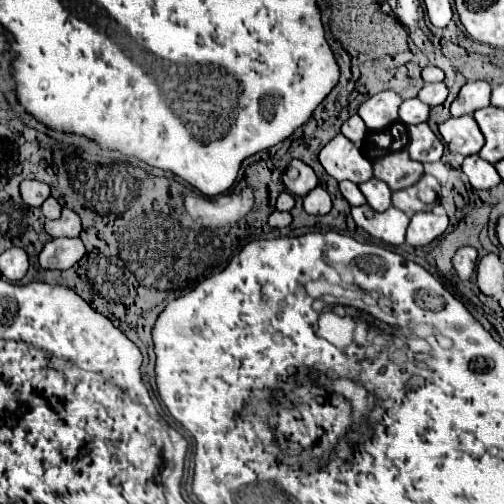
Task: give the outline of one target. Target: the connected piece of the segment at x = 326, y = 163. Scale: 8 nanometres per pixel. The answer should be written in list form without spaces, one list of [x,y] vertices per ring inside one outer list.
[[[342,133],[320,151],[320,163],[336,181],[348,179],[352,183],[364,183],[372,179],[372,163]]]

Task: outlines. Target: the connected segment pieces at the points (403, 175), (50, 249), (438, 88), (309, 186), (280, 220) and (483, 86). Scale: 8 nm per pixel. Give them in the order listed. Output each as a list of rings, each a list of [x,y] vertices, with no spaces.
[[[406,149],[390,153],[374,163],[374,177],[382,179],[392,191],[414,185],[422,177],[422,173],[422,163],[410,159]]]
[[[60,237],[44,245],[40,253],[40,265],[44,269],[70,269],[86,255],[86,247],[80,237]]]
[[[428,83],[418,93],[418,99],[430,107],[442,105],[446,101],[446,97],[448,97],[448,87],[444,83]]]
[[[292,159],[284,173],[284,185],[292,195],[304,197],[318,185],[318,177],[310,165],[306,165],[300,159]]]
[[[274,211],[268,217],[268,223],[270,227],[288,227],[292,223],[292,215],[288,211]]]
[[[472,81],[466,83],[458,97],[452,103],[452,117],[462,117],[474,113],[476,109],[490,105],[490,83],[486,81]]]

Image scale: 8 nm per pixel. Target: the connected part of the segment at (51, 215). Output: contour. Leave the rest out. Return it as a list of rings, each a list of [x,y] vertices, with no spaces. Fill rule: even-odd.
[[[48,197],[40,209],[42,209],[42,213],[46,215],[46,219],[56,219],[56,217],[60,217],[62,205],[60,205],[54,197]]]

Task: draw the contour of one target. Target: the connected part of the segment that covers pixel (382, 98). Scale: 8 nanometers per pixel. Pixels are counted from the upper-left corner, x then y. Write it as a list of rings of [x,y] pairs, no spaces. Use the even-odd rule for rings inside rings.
[[[386,89],[382,93],[372,95],[368,101],[364,101],[358,109],[358,115],[362,117],[368,129],[380,131],[398,121],[400,103],[402,103],[402,97],[396,91]]]

